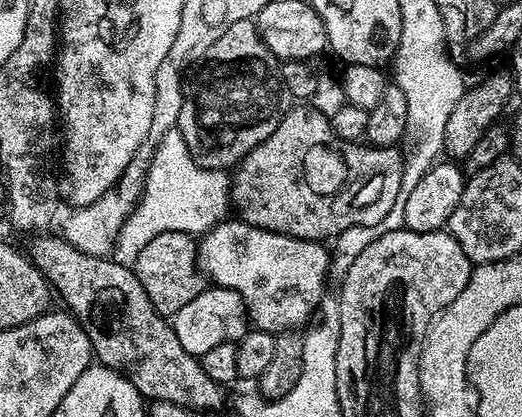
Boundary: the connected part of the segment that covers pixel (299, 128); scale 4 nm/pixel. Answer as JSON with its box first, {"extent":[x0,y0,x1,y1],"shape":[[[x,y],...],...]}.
{"extent":[230,106,403,242],"shape":[[[313,106],[294,107],[298,108],[292,109],[291,112],[289,109],[283,115],[281,122],[276,126],[276,130],[272,130],[272,134],[268,134],[268,138],[264,138],[264,142],[260,142],[260,146],[253,148],[233,169],[230,182],[230,202],[233,211],[238,211],[235,212],[237,219],[257,228],[268,230],[269,232],[279,232],[285,236],[295,236],[301,240],[317,240],[319,242],[326,242],[331,238],[338,237],[342,231],[348,230],[349,227],[366,227],[380,222],[392,209],[393,203],[397,200],[397,195],[400,194],[403,153],[397,147],[377,148],[371,147],[366,142],[355,142],[340,138],[332,130],[329,116],[325,116],[324,113],[316,111]]]}

